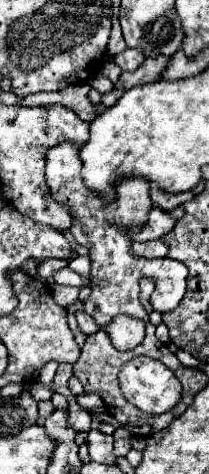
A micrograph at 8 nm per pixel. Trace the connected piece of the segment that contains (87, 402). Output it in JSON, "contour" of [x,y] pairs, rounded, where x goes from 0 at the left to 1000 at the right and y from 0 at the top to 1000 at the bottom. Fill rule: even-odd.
{"contour":[[[416,831],[368,835],[368,848],[378,854],[411,865],[435,865],[455,859],[498,857],[493,844],[469,831]]]}

